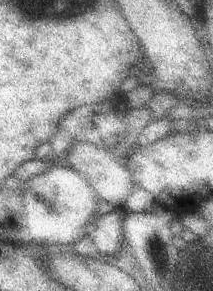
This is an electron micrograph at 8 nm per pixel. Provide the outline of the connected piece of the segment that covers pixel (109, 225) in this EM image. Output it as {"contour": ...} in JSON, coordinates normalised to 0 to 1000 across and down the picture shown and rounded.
{"contour":[[[502,704],[455,739],[418,808],[451,856],[531,890],[587,835],[577,808],[577,732],[563,715]]]}

